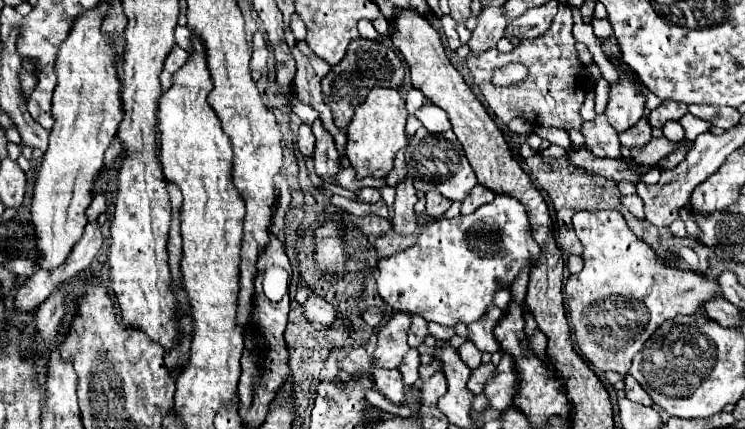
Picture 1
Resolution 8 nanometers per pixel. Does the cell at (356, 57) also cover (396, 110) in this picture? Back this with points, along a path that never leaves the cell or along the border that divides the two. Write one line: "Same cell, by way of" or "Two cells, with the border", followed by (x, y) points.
Two cells, with the border (344, 131), (354, 116), (355, 108), (366, 100), (369, 92), (374, 87), (401, 90)

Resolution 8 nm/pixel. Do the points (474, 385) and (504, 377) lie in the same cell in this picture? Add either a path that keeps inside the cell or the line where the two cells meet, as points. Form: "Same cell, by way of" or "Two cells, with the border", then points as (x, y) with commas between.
Two cells, with the border (483, 393), (486, 383), (491, 379), (491, 376), (493, 376), (493, 374), (495, 373), (495, 367)

